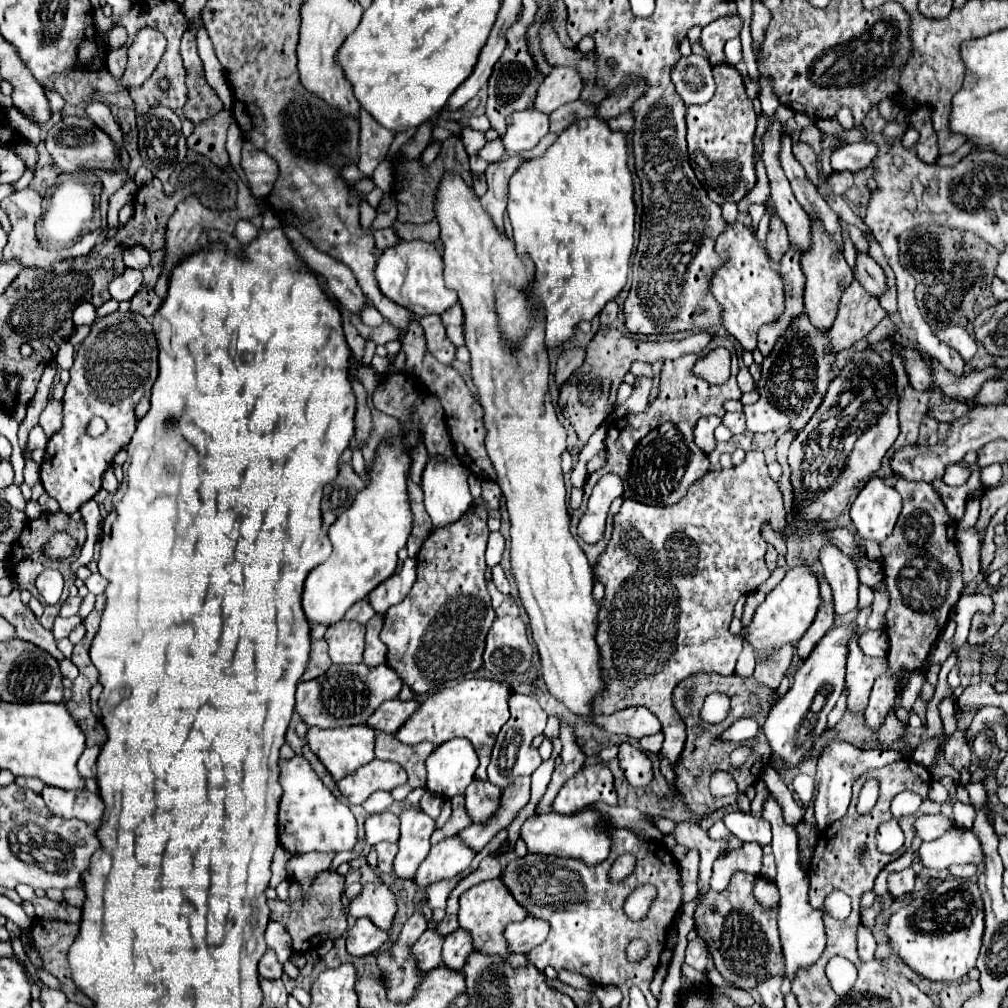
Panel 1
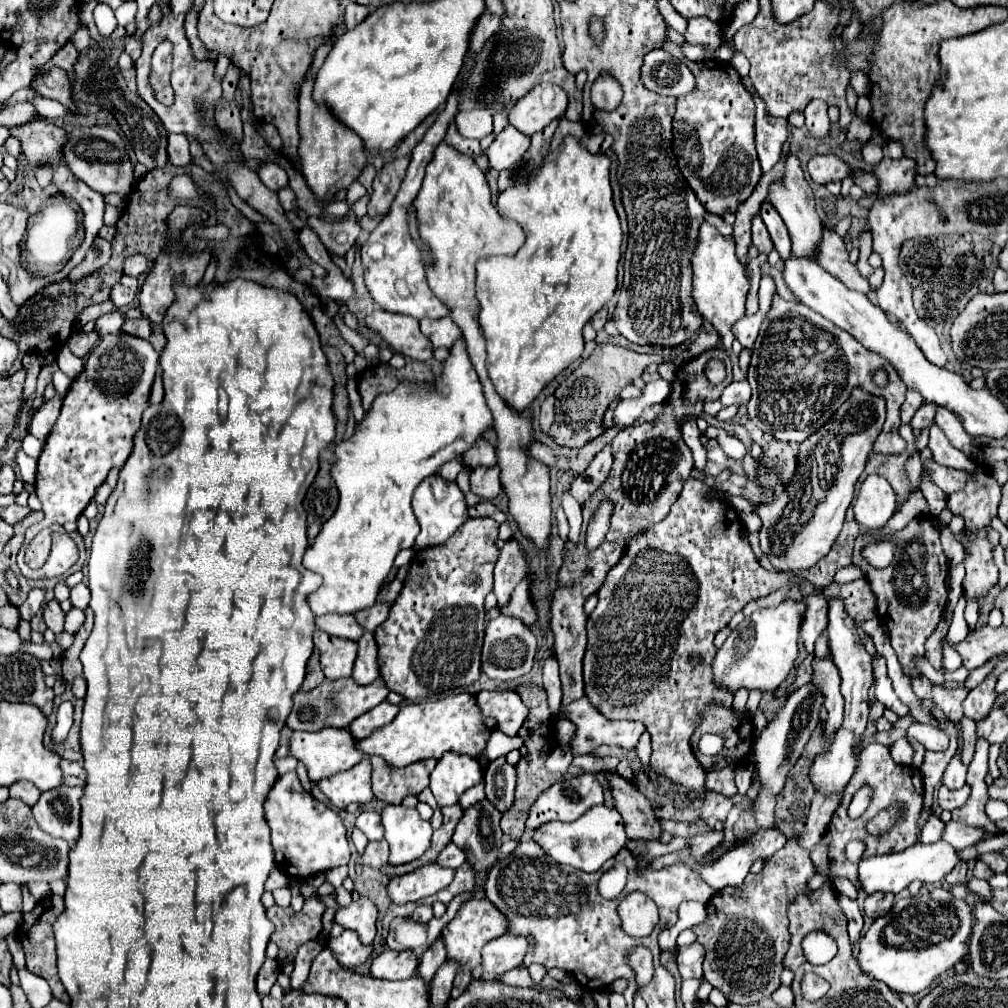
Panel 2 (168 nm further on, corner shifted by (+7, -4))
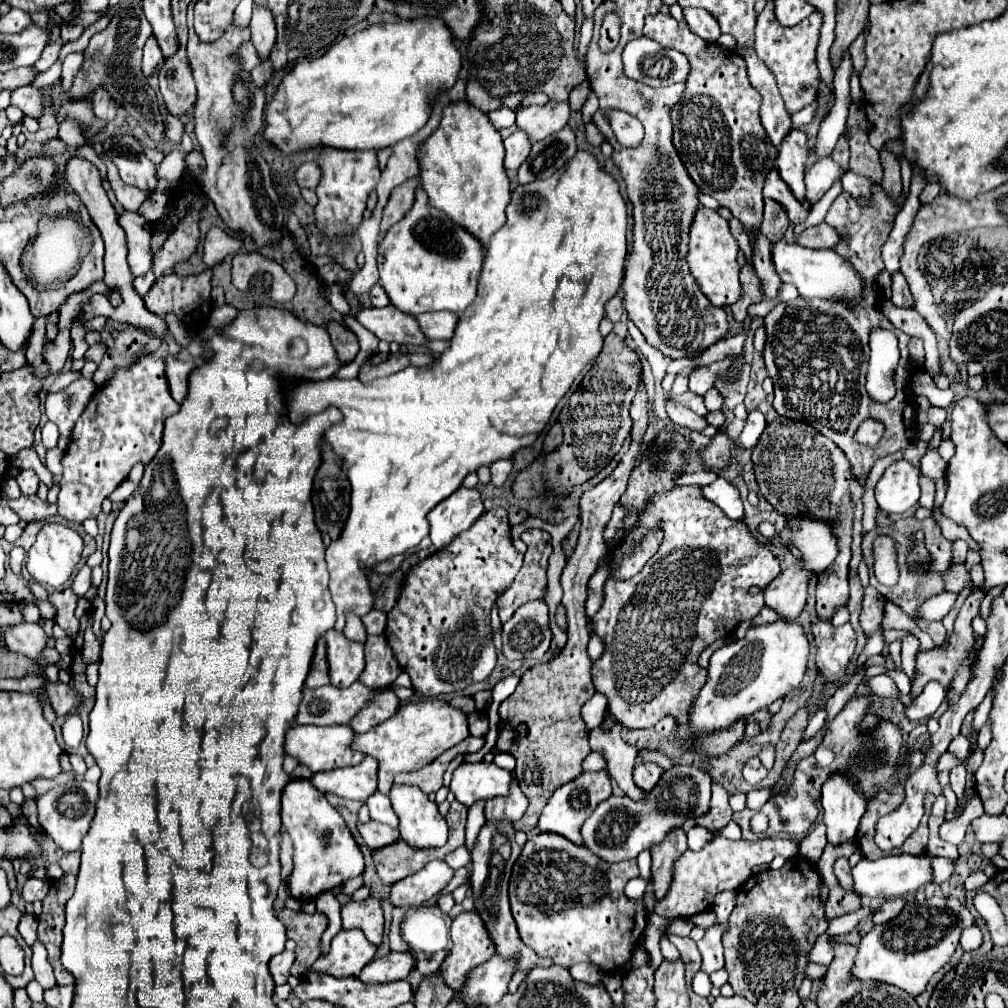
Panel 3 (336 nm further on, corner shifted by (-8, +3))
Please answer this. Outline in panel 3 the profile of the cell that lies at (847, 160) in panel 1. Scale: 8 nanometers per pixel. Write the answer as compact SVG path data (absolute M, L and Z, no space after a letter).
M831 158L817 160L805 174L805 188L807 188L807 202L815 204L831 184L841 176L841 166L835 164Z

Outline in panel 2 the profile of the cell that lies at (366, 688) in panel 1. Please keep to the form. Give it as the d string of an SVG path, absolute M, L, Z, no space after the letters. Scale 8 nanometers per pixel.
M350 677L336 679L336 681L324 679L324 683L318 685L316 689L308 693L298 691L294 695L294 707L286 719L286 727L302 729L302 731L318 731L324 727L350 727L356 717L380 705L388 697L388 693L390 689L386 687L382 677L372 681L372 685L356 685L356 681L352 681Z

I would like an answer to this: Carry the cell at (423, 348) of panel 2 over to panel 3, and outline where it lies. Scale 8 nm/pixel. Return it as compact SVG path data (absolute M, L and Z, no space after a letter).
M391 304L385 308L363 308L357 312L357 320L379 340L409 344L415 348L425 348L427 344L427 338L419 330L417 320Z

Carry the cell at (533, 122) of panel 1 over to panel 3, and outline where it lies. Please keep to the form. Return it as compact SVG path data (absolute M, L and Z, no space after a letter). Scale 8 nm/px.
M517 130L505 140L505 170L517 170L529 156L531 142L523 130Z

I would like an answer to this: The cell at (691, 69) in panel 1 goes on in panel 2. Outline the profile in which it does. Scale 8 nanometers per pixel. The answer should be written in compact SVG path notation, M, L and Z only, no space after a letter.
M664 49L650 51L644 57L642 81L650 91L672 97L692 93L692 89L696 87L692 69L686 63L672 59Z

